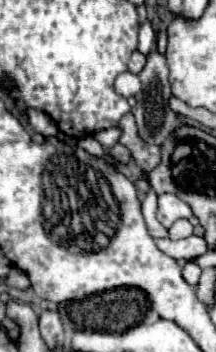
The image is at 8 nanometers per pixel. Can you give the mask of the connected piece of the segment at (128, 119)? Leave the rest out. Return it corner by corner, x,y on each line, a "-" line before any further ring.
126,114
120,120
120,130
122,130
120,144
124,144
130,150
132,158
136,160
136,164
140,166
140,170
150,172
160,162
160,146
146,144
138,136
138,128
136,128
136,122
134,122
134,116
132,114

